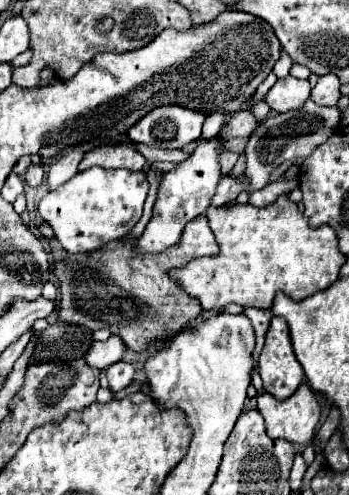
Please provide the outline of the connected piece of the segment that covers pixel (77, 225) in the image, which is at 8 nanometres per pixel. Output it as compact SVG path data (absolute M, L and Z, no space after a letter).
M91 167L63 183L63 187L49 191L39 201L37 209L69 253L91 253L109 241L125 237L133 229L133 225L141 219L147 191L149 183L145 173Z

